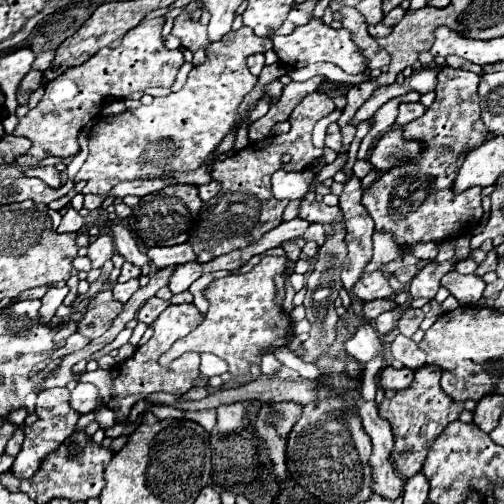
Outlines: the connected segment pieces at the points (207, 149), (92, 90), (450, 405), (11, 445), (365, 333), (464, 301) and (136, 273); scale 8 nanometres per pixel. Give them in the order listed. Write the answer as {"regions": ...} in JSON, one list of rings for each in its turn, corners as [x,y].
{"regions":[[[[242,26],[226,34],[222,40],[212,42],[216,48],[210,48],[204,64],[194,66],[188,74],[188,82],[180,92],[172,92],[164,98],[154,98],[150,106],[140,106],[136,110],[126,110],[118,116],[100,120],[90,132],[90,154],[76,174],[76,182],[86,180],[86,194],[108,194],[122,180],[140,180],[140,178],[160,178],[160,174],[170,172],[190,172],[204,166],[212,150],[222,142],[224,134],[232,128],[236,110],[248,90],[256,86],[258,78],[253,76],[246,66],[250,54],[265,53],[273,48],[270,38],[254,36],[252,28]]],[[[154,18],[132,28],[120,42],[118,48],[102,48],[92,60],[66,70],[62,76],[46,84],[44,98],[34,110],[20,118],[14,136],[24,136],[32,140],[28,158],[40,162],[48,156],[70,158],[80,148],[76,142],[78,132],[88,124],[100,110],[104,98],[126,98],[132,92],[142,92],[150,86],[170,88],[176,80],[184,56],[180,50],[168,50],[162,38],[162,18]]],[[[422,366],[414,370],[414,380],[408,388],[398,390],[394,398],[384,398],[378,408],[378,416],[388,420],[394,434],[394,448],[390,452],[390,460],[398,474],[410,478],[422,470],[426,454],[432,442],[442,434],[446,424],[458,420],[460,412],[464,410],[464,402],[456,402],[444,394],[440,388],[440,374],[442,370],[436,366]]],[[[18,428],[18,430],[14,432],[14,436],[8,440],[8,444],[6,444],[6,452],[8,452],[10,456],[16,456],[16,454],[20,452],[22,440],[24,440],[24,432],[22,432],[22,428]]],[[[364,320],[358,326],[358,330],[354,332],[354,338],[348,340],[344,346],[346,346],[348,354],[352,354],[362,364],[372,360],[378,352],[384,352],[380,346],[380,336],[376,334],[376,330],[372,328],[372,324],[368,320]]],[[[454,270],[454,272],[448,272],[446,276],[442,276],[442,286],[450,290],[450,294],[460,302],[460,306],[474,306],[482,298],[486,284],[476,274],[464,276]]],[[[124,262],[122,266],[122,274],[118,276],[118,282],[128,282],[130,278],[140,278],[140,268],[130,264],[130,262]]]]}

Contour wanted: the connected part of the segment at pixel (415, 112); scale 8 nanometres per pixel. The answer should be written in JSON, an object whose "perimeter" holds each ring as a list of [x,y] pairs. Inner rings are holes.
{"perimeter":[[[402,102],[400,104],[400,114],[396,118],[396,124],[404,126],[416,118],[420,118],[426,112],[426,106],[422,102]]]}

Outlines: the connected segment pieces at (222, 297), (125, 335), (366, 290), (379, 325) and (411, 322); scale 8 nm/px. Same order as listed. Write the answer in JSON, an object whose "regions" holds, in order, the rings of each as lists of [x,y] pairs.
{"regions":[[[[264,256],[260,264],[246,274],[232,274],[212,280],[204,290],[204,296],[210,304],[206,322],[202,322],[192,334],[176,340],[170,350],[160,354],[162,368],[184,370],[185,357],[190,352],[198,352],[202,368],[202,354],[216,354],[228,364],[228,372],[234,378],[244,378],[250,374],[250,366],[260,364],[260,358],[266,352],[276,352],[278,348],[286,346],[292,338],[292,318],[276,302],[278,290],[274,284],[274,274],[284,272],[284,268],[284,258]]],[[[124,329],[118,336],[114,339],[113,342],[106,345],[102,350],[94,353],[92,355],[92,358],[94,360],[98,360],[99,358],[103,357],[104,355],[107,355],[110,351],[113,349],[119,349],[121,346],[129,342],[130,336],[132,335],[131,329]]],[[[372,272],[372,274],[362,274],[362,278],[356,282],[354,292],[360,300],[372,302],[378,298],[392,298],[394,290],[388,284],[388,278],[384,278],[382,272]]],[[[384,312],[384,314],[380,314],[376,320],[376,330],[378,330],[378,334],[388,334],[392,328],[396,328],[396,314],[394,312]]],[[[412,308],[412,310],[404,312],[404,316],[398,320],[398,330],[410,338],[418,330],[422,320],[424,320],[424,312],[420,308]]]]}

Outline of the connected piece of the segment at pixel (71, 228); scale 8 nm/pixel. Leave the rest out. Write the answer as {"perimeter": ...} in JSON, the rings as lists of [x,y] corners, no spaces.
{"perimeter":[[[70,206],[70,208],[66,208],[66,212],[62,216],[62,222],[58,226],[58,232],[80,232],[82,226],[84,226],[82,216]]]}

